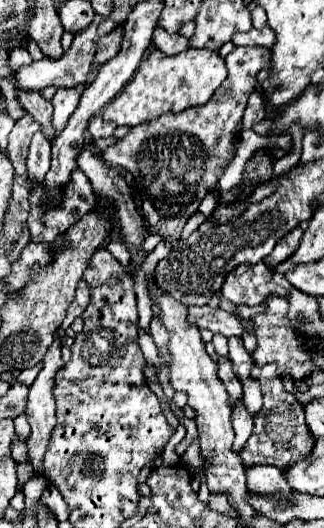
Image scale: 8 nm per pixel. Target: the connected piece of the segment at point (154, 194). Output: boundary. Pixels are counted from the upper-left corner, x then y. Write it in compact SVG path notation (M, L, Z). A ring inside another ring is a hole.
M233 48L225 58L229 76L211 102L185 110L183 114L163 114L155 122L143 122L143 126L131 128L125 138L101 152L107 164L123 166L133 174L141 186L141 212L147 222L147 232L159 234L165 244L179 240L187 218L195 212L189 208L199 206L235 156L231 130L241 124L255 76L267 66L267 58L267 48Z

